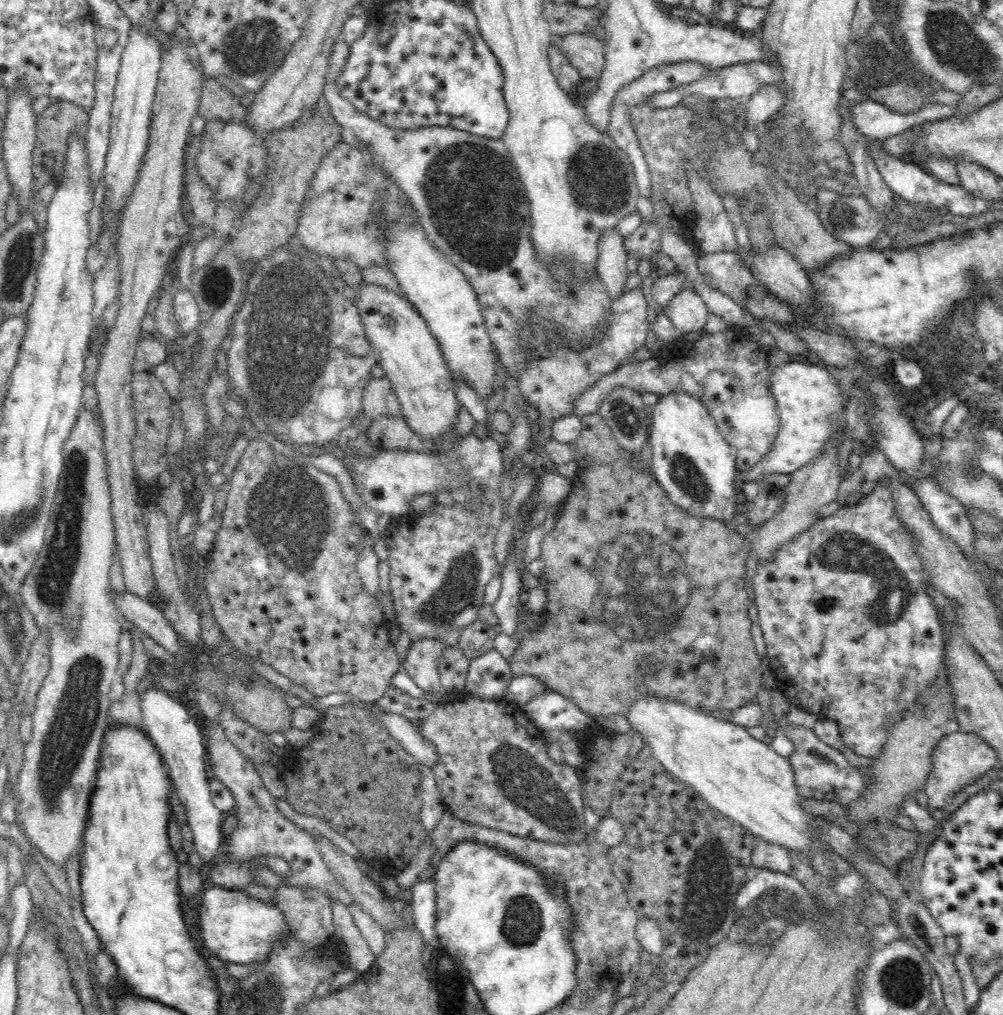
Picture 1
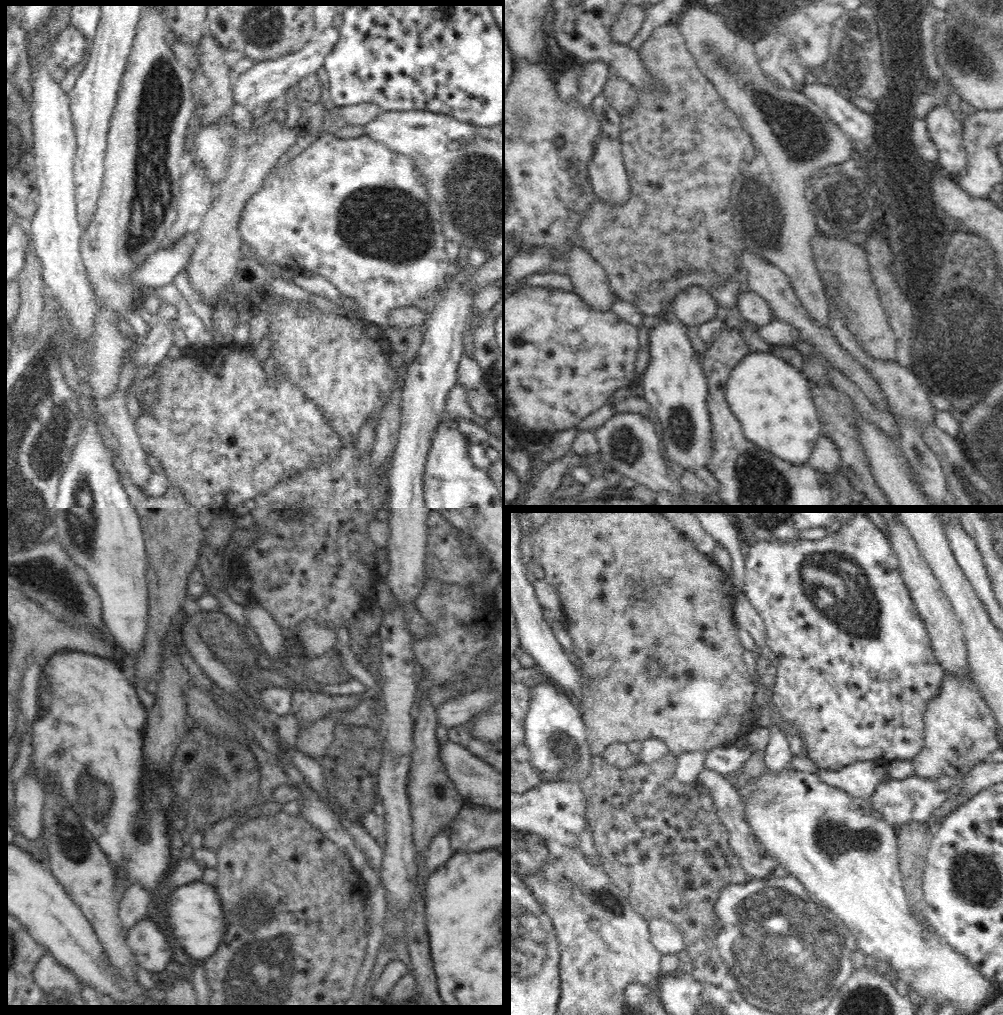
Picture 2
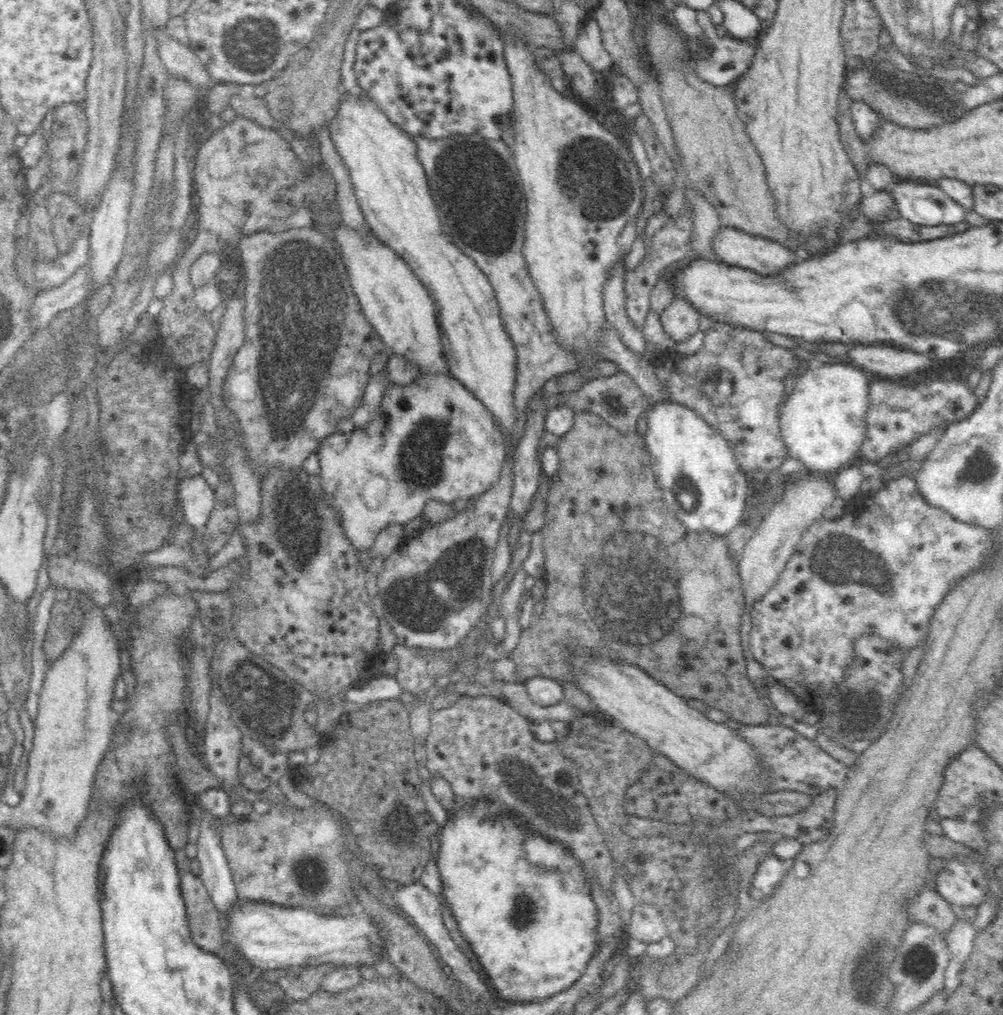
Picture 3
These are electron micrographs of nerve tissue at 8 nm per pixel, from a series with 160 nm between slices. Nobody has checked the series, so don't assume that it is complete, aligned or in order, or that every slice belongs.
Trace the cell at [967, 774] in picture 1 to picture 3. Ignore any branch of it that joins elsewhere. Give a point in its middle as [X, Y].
[973, 780]

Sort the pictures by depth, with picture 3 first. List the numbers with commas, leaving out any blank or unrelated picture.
3, 1, 2

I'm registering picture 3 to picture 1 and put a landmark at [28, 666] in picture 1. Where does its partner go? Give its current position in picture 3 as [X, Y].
[34, 669]

